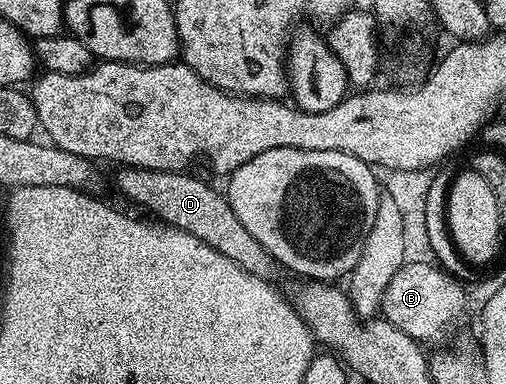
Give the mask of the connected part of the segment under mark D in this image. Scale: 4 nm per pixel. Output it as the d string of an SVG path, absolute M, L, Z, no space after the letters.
M124 166L116 171L119 171L115 175L116 189L137 206L144 207L148 216L197 237L257 277L270 280L271 274L277 271L275 258L257 241L257 237L253 237L253 233L249 233L249 229L245 229L245 225L241 225L241 221L237 221L237 213L233 213L226 194L220 188L218 191L205 180L181 171L150 171Z

